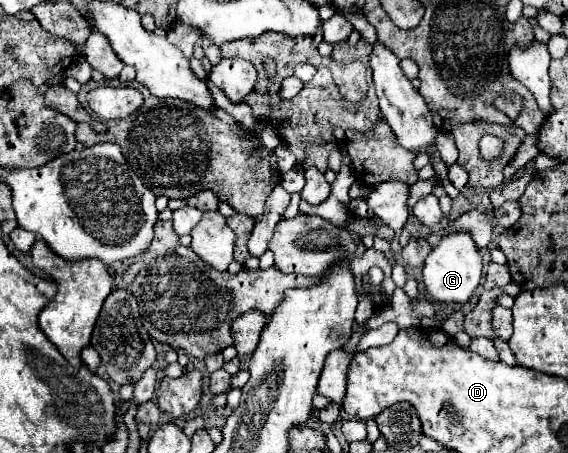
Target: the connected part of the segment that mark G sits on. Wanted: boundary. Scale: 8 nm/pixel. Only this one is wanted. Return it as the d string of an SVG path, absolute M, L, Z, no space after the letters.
M454 231L440 239L436 247L432 247L428 261L424 263L424 285L426 293L440 303L466 303L474 289L480 283L482 273L482 255L468 231Z

